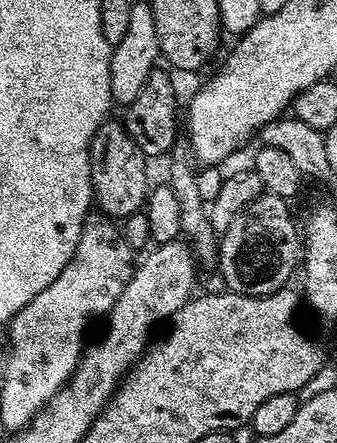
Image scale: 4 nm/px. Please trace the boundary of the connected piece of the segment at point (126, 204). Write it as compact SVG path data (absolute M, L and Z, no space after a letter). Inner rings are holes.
M107 119L95 131L89 144L89 174L93 184L93 199L96 208L106 217L124 219L132 213L142 212L149 196L151 180L145 170L147 158L139 152L136 143L120 120Z

